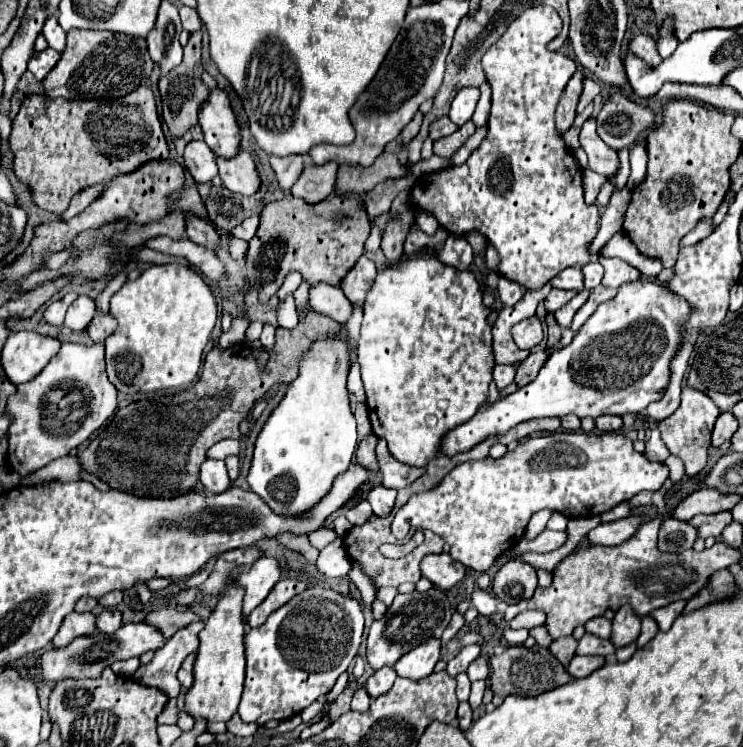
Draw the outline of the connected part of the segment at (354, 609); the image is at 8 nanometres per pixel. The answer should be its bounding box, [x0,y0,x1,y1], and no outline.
[238,588,364,726]

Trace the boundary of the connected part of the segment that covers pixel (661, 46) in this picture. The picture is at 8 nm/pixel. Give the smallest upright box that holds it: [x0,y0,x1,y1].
[658,16,678,58]

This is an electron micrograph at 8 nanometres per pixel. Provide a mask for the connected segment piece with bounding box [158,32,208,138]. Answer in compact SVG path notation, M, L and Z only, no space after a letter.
M192 32L190 40L184 48L184 60L178 68L174 68L168 76L160 80L160 94L162 94L162 120L168 124L170 134L182 136L186 130L190 130L194 124L198 124L198 110L208 98L208 88L202 84L202 62L200 62L200 42L202 42L202 32Z

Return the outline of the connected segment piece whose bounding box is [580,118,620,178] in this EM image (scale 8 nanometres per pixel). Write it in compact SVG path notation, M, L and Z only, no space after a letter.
M588 118L580 130L580 146L588 154L588 168L602 176L614 176L618 168L618 154L596 134L596 120Z

